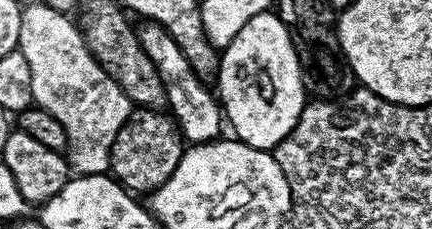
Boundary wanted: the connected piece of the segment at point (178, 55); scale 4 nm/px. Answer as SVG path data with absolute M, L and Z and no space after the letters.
M147 24L144 30L138 31L139 43L145 52L149 52L149 60L157 64L157 72L160 73L161 83L164 84L167 93L167 106L173 115L175 123L179 126L184 139L188 143L214 142L220 137L225 126L225 115L220 107L218 97L207 91L208 83L193 72L185 52L177 48L177 40L169 36L169 32L163 26Z

